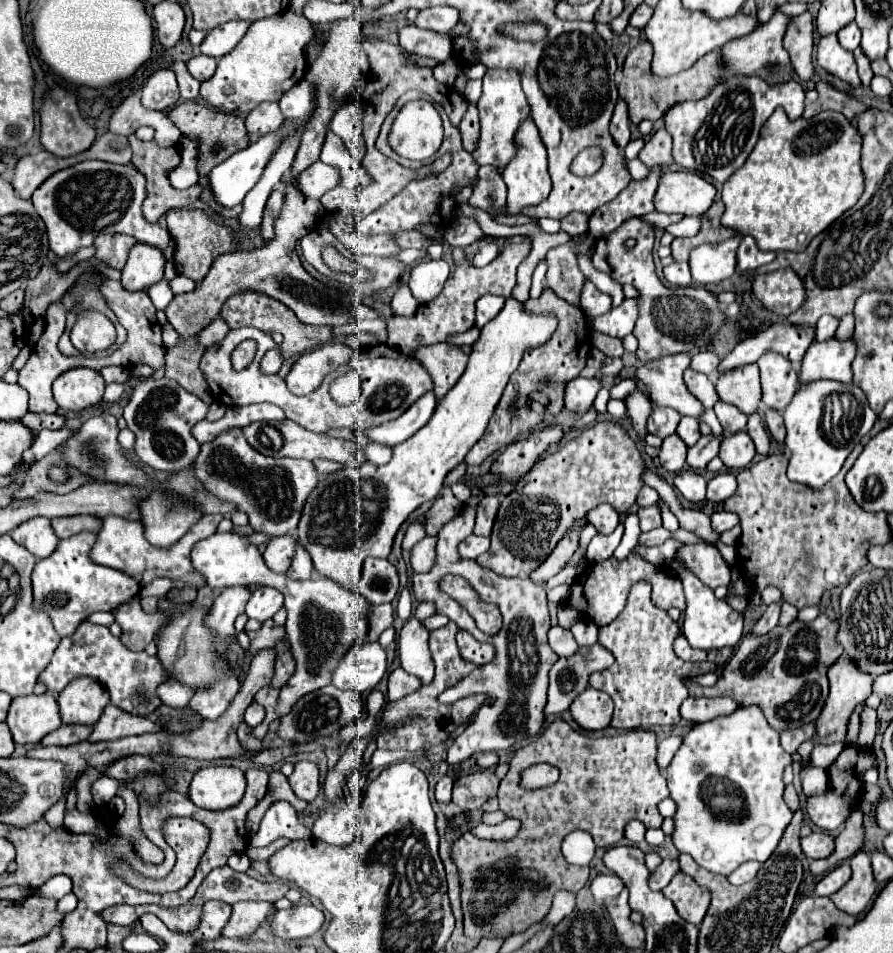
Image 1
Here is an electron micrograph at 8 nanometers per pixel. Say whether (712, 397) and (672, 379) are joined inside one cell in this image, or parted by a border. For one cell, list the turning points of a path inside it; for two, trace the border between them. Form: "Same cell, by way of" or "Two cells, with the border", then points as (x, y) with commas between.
Two cells, with the border (689, 367), (684, 372), (684, 382), (686, 383), (688, 390), (690, 390), (690, 392), (704, 405), (705, 409)

